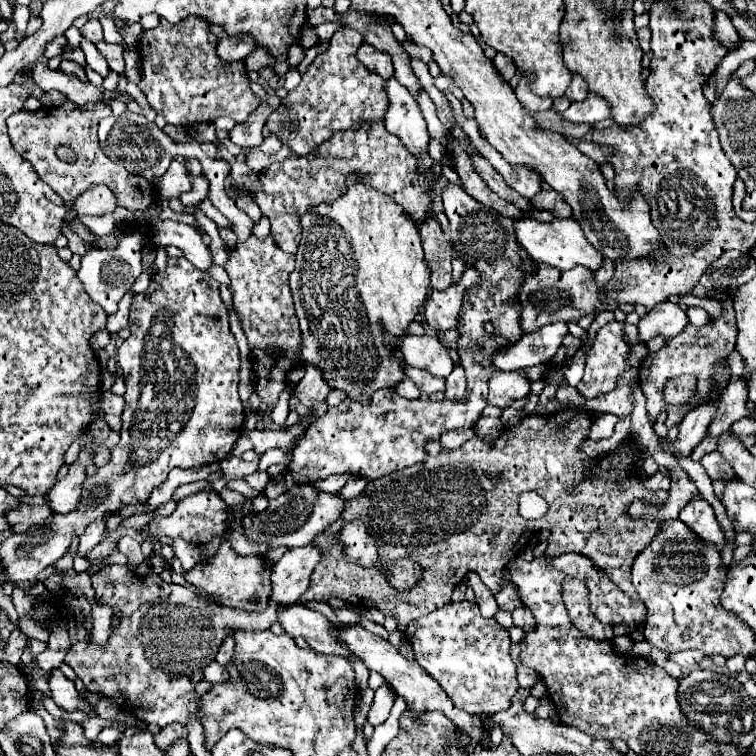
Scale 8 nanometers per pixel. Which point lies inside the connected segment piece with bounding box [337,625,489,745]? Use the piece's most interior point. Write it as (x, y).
(421, 692)

